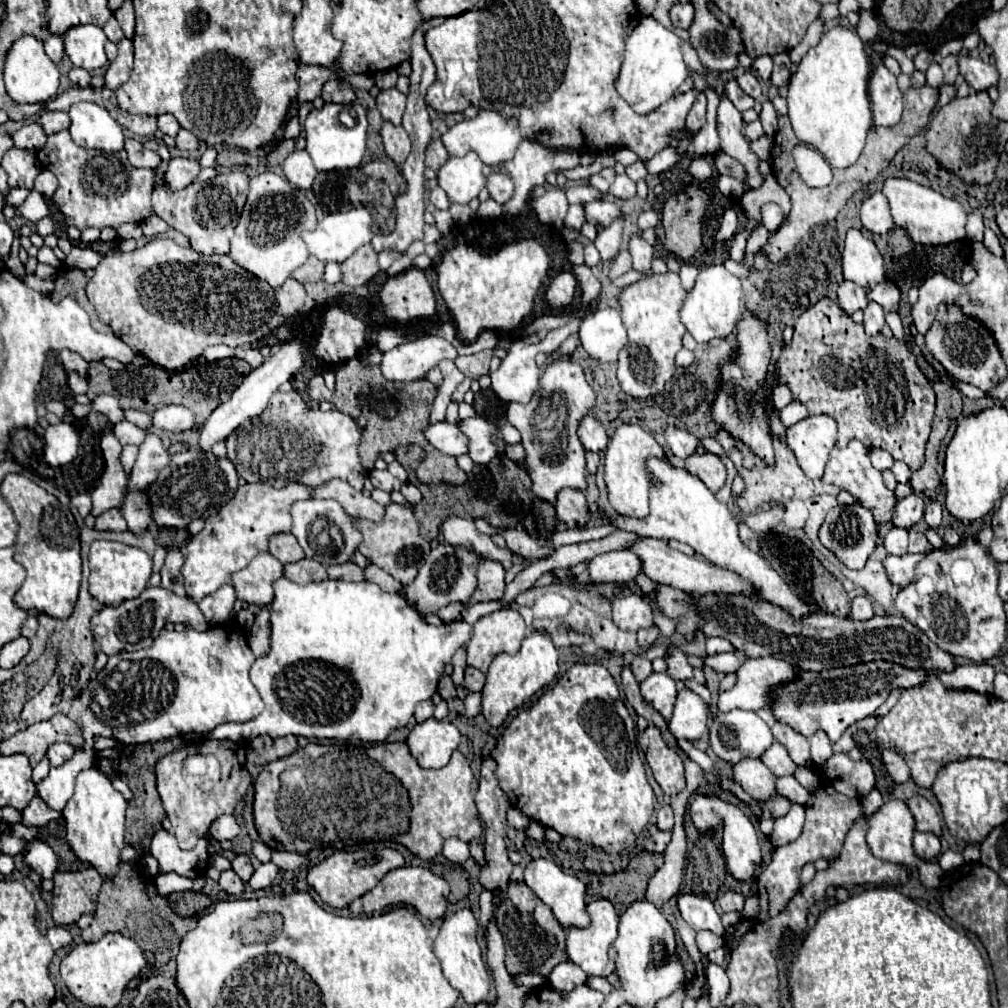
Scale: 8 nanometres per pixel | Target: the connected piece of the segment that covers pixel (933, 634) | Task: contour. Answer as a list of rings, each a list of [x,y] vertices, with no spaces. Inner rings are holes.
[[[961,538],[959,546],[947,546],[945,550],[933,550],[915,568],[915,580],[903,588],[897,598],[897,610],[919,630],[923,630],[931,642],[955,658],[967,658],[971,662],[985,662],[999,654],[1007,640],[1007,620],[1003,612],[1003,600],[997,594],[997,562],[987,556],[985,548],[975,538]]]

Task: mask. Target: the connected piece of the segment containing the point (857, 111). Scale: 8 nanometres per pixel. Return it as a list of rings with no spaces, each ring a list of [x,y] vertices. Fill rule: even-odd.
[[[837,26],[825,32],[821,42],[805,54],[789,82],[787,104],[795,136],[817,148],[833,168],[847,168],[857,162],[867,132],[873,126],[867,96],[869,74],[871,64],[859,34]]]

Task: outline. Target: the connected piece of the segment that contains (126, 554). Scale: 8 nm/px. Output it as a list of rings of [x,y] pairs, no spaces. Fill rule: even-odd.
[[[97,540],[91,544],[91,554],[89,554],[89,592],[93,598],[97,598],[105,606],[119,606],[123,600],[137,598],[145,588],[147,580],[151,576],[151,558],[145,550],[127,546],[121,542],[107,542],[107,540]]]

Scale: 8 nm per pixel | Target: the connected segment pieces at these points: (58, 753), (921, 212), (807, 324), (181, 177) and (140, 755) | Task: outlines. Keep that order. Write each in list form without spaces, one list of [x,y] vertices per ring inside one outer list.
[[[57,742],[57,744],[49,746],[47,758],[49,758],[51,766],[61,766],[65,760],[69,760],[73,756],[73,752],[75,752],[75,748],[69,742]]]
[[[887,178],[883,186],[883,194],[889,200],[893,222],[905,228],[913,242],[937,246],[965,238],[965,212],[959,202],[945,198],[939,192],[905,178]]]
[[[823,298],[797,318],[793,340],[779,356],[779,368],[793,392],[793,398],[803,402],[811,416],[829,414],[835,418],[839,424],[839,446],[857,438],[869,450],[881,448],[889,452],[893,460],[905,462],[911,470],[921,468],[935,412],[935,392],[905,344],[899,344],[895,338],[885,338],[883,334],[875,338],[867,336],[863,332],[863,324],[855,324],[835,300]]]
[[[173,158],[167,168],[167,186],[171,190],[183,190],[193,182],[193,178],[199,174],[199,162],[185,160],[185,158]]]
[[[169,738],[165,742],[147,742],[147,744],[137,744],[137,746],[127,746],[121,758],[121,768],[119,768],[119,776],[121,780],[131,788],[133,798],[129,802],[127,808],[127,834],[125,834],[125,842],[129,846],[133,846],[139,856],[149,852],[151,846],[151,838],[153,834],[161,828],[161,820],[165,818],[165,810],[161,806],[161,798],[155,790],[155,764],[159,758],[163,758],[165,754],[179,750],[187,744],[199,744],[199,742],[187,742],[183,738]]]

